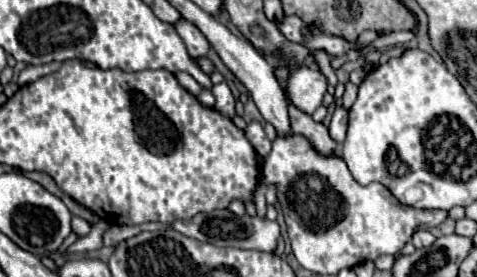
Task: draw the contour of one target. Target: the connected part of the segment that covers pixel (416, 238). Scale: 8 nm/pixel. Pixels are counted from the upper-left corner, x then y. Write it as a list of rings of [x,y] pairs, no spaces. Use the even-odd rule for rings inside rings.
[[[419,230],[413,234],[413,244],[415,248],[423,248],[423,246],[431,246],[435,242],[435,236],[429,230]]]

